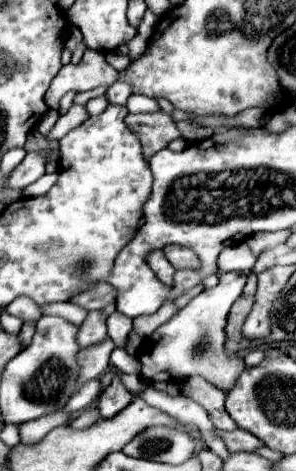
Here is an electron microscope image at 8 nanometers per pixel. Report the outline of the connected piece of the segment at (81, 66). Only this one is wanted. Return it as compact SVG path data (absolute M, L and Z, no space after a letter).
M85 50L79 64L67 64L59 70L59 74L53 78L47 94L45 104L51 110L59 108L59 100L69 92L83 92L93 90L97 86L111 86L117 80L119 72L105 62L105 56L95 50Z

